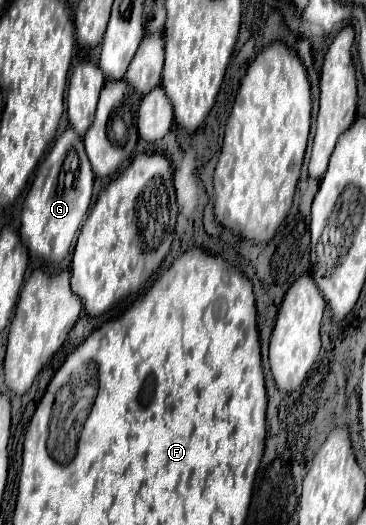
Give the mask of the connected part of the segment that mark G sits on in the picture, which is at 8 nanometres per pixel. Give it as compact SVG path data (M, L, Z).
M66 128L54 140L46 158L40 162L22 206L20 238L28 246L32 256L54 264L62 262L68 256L76 232L80 230L90 206L92 182L94 174L84 152L84 144L72 128Z

